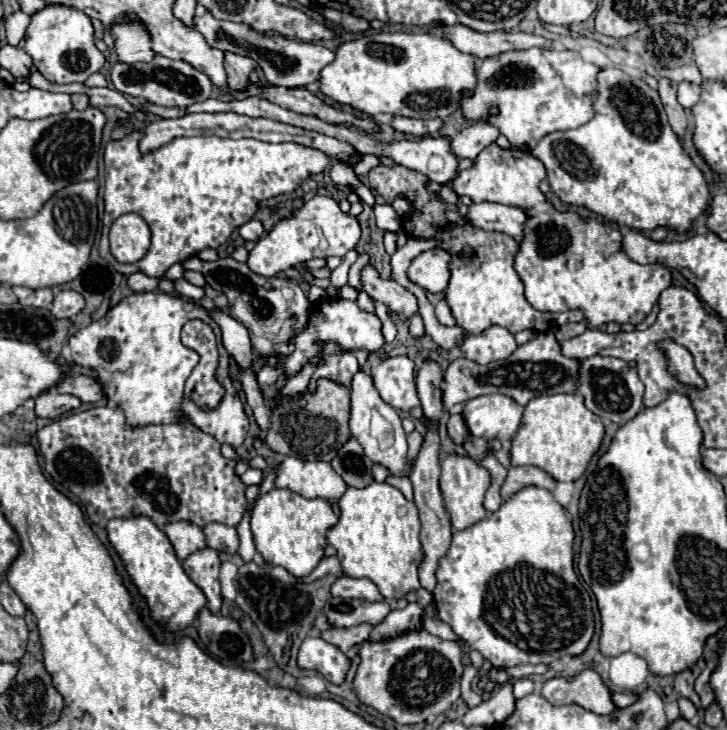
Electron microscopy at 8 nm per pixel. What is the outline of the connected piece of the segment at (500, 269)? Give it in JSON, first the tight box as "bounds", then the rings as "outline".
{"bounds":[368,165,584,335],"outline":[[[378,165],[368,173],[370,187],[380,193],[386,203],[392,203],[396,195],[404,193],[414,203],[414,213],[404,219],[404,229],[412,237],[438,237],[442,243],[440,247],[452,253],[450,263],[450,285],[446,289],[446,301],[452,309],[456,325],[466,329],[472,335],[480,335],[492,325],[500,325],[510,333],[518,333],[522,329],[532,331],[548,331],[554,325],[560,327],[564,321],[584,321],[584,313],[580,309],[566,311],[566,313],[540,313],[536,311],[524,297],[524,285],[514,271],[514,257],[520,251],[520,241],[510,235],[498,231],[484,231],[480,227],[472,227],[472,223],[456,213],[454,205],[444,203],[442,199],[430,201],[424,183],[428,181],[422,173],[410,171],[402,165],[386,167]]]}

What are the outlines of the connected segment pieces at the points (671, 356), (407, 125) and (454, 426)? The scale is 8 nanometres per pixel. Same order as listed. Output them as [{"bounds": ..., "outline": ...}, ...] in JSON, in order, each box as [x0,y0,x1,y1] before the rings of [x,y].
[{"bounds":[660,341,704,387],"outline":[[[662,341],[660,347],[664,349],[666,357],[668,357],[668,369],[672,375],[676,375],[678,381],[690,385],[690,387],[704,387],[704,381],[700,379],[700,375],[694,369],[694,359],[692,355],[678,343],[672,341]]]},{"bounds":[390,115,442,137],"outline":[[[396,115],[390,123],[396,131],[402,131],[406,135],[414,135],[414,137],[426,137],[436,133],[442,127],[442,119],[410,119],[410,117],[402,117]]]},{"bounds":[448,415,468,445],"outline":[[[450,415],[448,419],[448,435],[456,445],[462,445],[468,439],[468,429],[460,415]]]}]

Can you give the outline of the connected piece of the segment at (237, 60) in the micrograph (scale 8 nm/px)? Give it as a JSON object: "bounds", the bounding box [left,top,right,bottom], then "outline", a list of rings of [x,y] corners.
{"bounds":[224,51,256,91],"outline":[[[226,51],[224,53],[224,69],[228,73],[228,87],[232,91],[244,91],[248,87],[248,75],[252,69],[256,69],[256,61],[248,59],[246,55],[236,55]]]}

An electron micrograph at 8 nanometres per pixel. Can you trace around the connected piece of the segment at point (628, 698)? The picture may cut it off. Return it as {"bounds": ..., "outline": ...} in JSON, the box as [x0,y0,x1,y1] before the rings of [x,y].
{"bounds":[612,691,638,709],"outline":[[[626,691],[626,693],[612,693],[612,701],[614,701],[616,707],[620,707],[620,709],[636,703],[636,699],[638,699],[638,695],[636,695],[636,693],[630,693],[630,691]]]}

